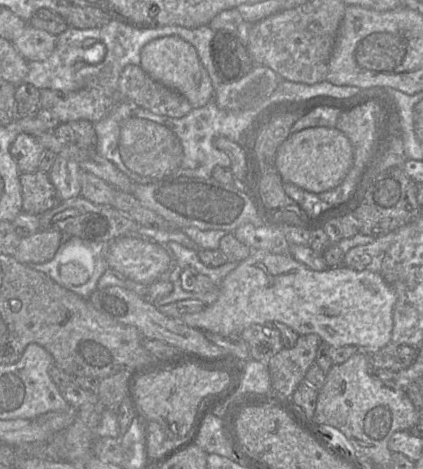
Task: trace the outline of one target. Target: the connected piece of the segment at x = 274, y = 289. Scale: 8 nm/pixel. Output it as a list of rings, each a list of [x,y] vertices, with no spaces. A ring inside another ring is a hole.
[[[258,249],[228,273],[219,285],[219,297],[204,310],[183,314],[179,319],[186,325],[201,331],[222,335],[241,334],[252,324],[280,322],[299,335],[317,334],[332,347],[356,346],[359,350],[378,350],[391,342],[393,308],[396,293],[380,273],[357,271],[337,265],[324,271],[314,271],[295,260],[291,255],[273,254]]]

